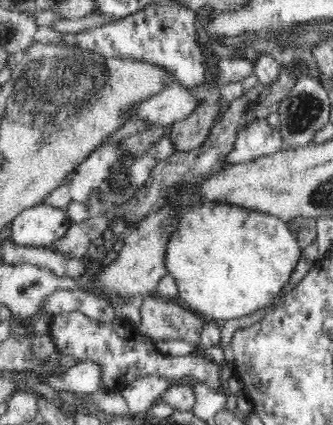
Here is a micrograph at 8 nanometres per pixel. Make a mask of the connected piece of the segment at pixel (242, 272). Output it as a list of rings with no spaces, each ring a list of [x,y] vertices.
[[[234,204],[184,208],[178,232],[168,236],[164,262],[176,281],[179,302],[206,320],[222,323],[268,309],[290,283],[302,248],[288,223]]]

